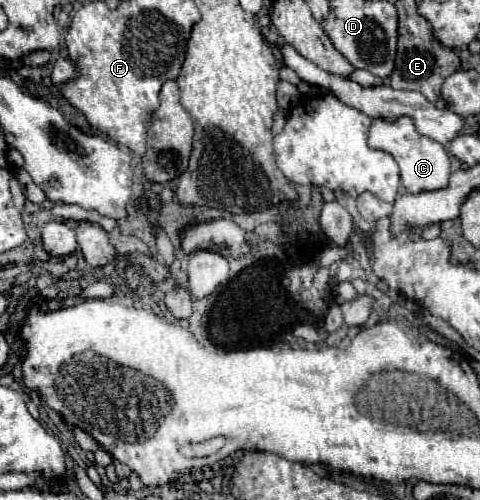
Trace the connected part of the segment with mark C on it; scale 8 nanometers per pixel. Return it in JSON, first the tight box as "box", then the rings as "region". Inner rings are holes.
{"box":[368,117,452,193],"region":[[[400,117],[398,121],[390,123],[384,119],[374,119],[368,135],[368,145],[372,149],[380,149],[390,153],[396,163],[400,165],[400,179],[408,193],[422,193],[422,191],[436,191],[448,185],[448,177],[452,171],[448,151],[438,141],[424,137],[416,131],[410,117]]]}

